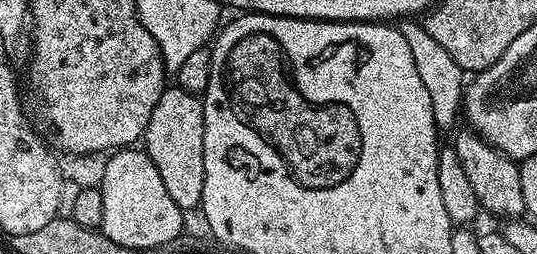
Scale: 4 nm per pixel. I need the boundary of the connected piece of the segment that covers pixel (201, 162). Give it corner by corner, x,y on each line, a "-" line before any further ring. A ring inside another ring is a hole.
178,85
164,87
161,101
157,101
153,108
153,117
149,117
145,150
153,165
157,165
157,173
161,173
161,182
169,197
173,197
173,205
185,213
191,213
194,207
196,210
202,204
205,189
205,117
202,98

